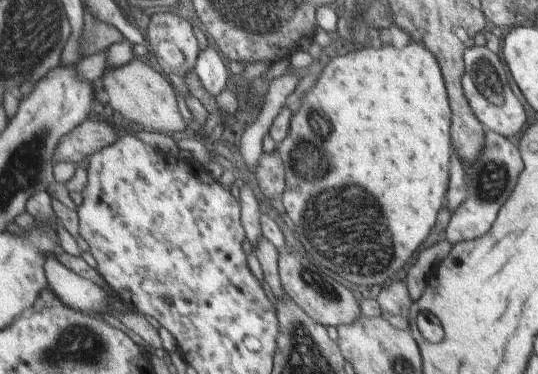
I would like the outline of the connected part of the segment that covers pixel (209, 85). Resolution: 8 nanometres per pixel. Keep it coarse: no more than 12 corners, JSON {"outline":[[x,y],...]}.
{"outline":[[209,45],[199,51],[193,69],[215,97],[227,88],[227,70]]}

